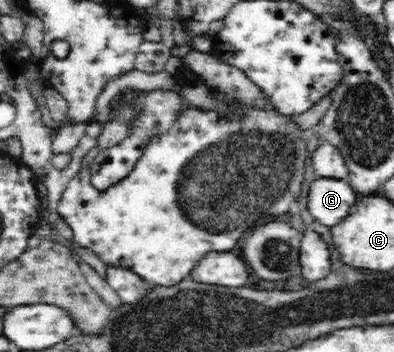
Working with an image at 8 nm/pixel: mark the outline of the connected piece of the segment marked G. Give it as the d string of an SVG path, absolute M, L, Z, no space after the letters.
M318 178L310 184L308 209L323 226L335 228L342 223L352 212L352 207L357 201L357 193L353 191L353 186L341 178Z

